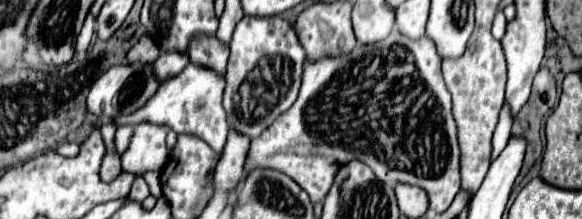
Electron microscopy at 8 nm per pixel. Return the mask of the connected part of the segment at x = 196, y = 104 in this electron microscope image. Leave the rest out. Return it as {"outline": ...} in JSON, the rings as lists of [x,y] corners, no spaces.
{"outline":[[[188,63],[184,67],[184,71],[172,79],[166,79],[156,95],[136,113],[132,115],[120,115],[116,117],[118,125],[136,125],[142,121],[150,121],[156,125],[172,125],[172,129],[180,135],[196,135],[200,139],[204,139],[212,151],[220,153],[224,149],[226,143],[226,135],[228,135],[228,123],[226,123],[226,113],[222,109],[222,91],[226,87],[224,77],[220,77],[220,73],[212,71],[210,67],[200,67],[194,63]]]}

